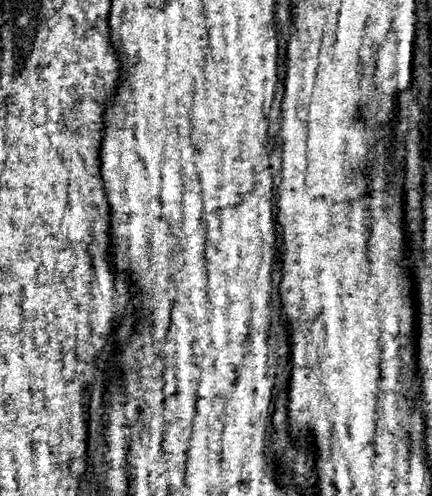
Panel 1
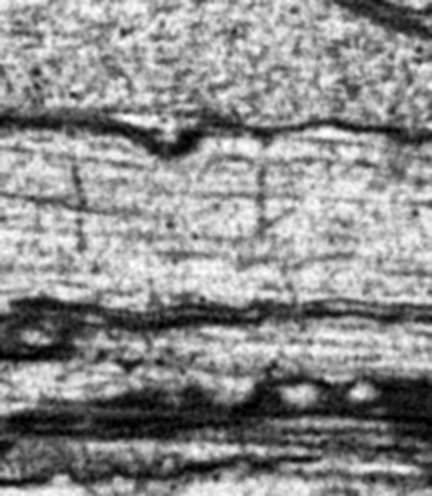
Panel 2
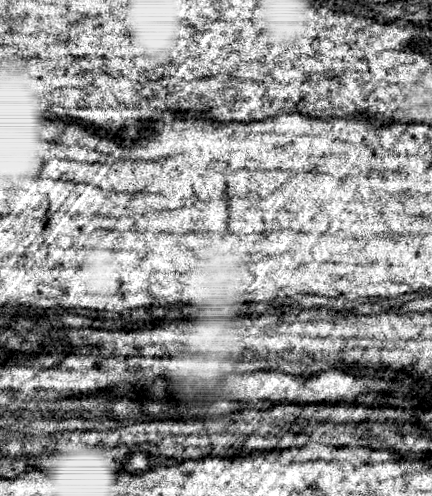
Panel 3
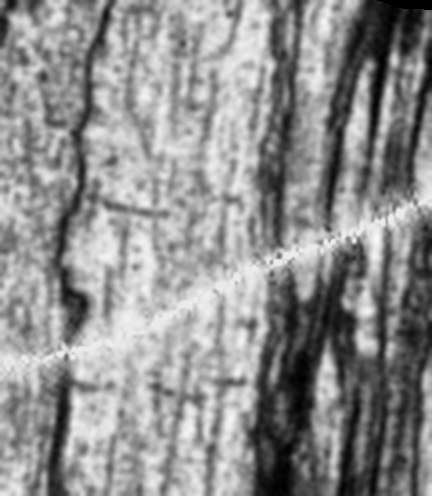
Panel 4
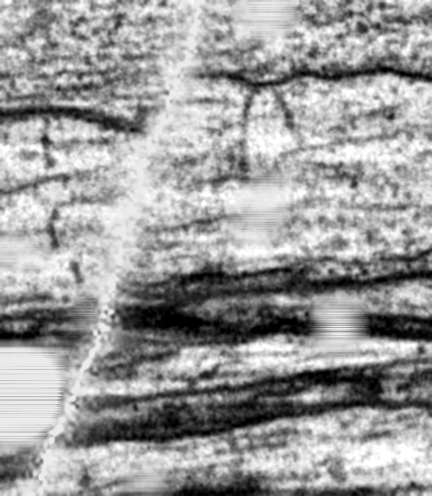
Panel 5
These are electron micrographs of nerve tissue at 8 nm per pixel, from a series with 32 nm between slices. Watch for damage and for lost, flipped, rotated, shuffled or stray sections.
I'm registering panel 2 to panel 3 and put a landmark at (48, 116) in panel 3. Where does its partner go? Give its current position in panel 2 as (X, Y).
(86, 116)

